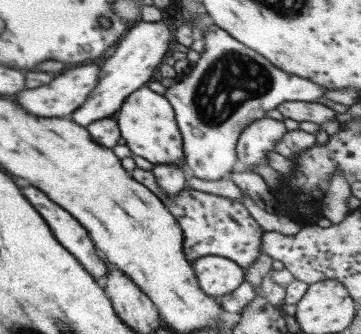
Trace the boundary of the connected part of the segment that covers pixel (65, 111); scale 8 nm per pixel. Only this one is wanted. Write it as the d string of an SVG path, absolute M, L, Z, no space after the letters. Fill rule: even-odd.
M92 62L74 67L64 74L56 76L54 80L50 81L50 84L42 86L42 88L32 88L32 90L20 92L18 104L24 106L30 114L36 114L36 116L46 116L46 118L69 117L90 97L90 92L94 91L94 88L98 85L99 72L101 72L100 64Z

